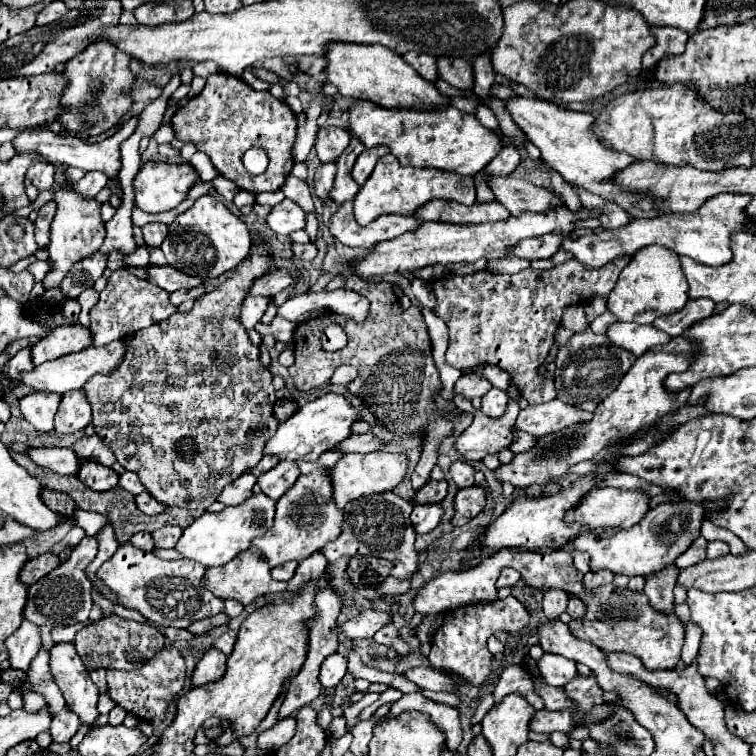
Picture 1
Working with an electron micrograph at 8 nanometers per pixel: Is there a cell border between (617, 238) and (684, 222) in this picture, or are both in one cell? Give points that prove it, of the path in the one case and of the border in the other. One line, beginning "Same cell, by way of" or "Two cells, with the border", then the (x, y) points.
Same cell, by way of (651, 226)

